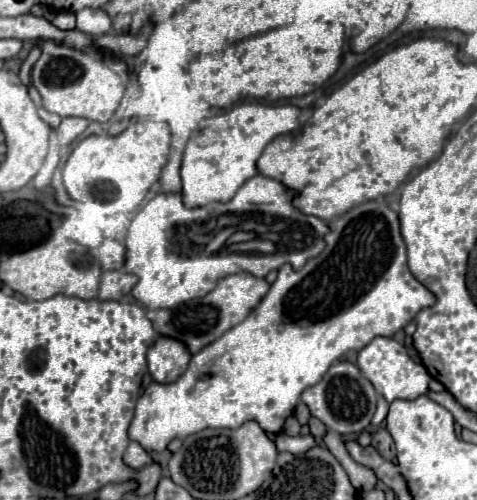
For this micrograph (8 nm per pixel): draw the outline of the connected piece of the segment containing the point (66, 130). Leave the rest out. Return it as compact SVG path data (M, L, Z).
M69 116L69 118L63 118L61 120L61 126L57 128L57 138L59 138L59 144L61 146L69 146L85 128L87 128L87 120L85 118L75 118L75 116Z

